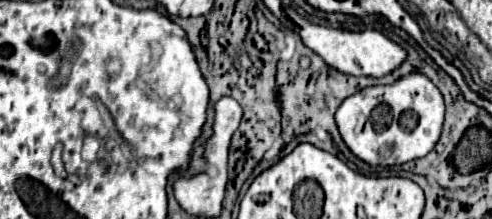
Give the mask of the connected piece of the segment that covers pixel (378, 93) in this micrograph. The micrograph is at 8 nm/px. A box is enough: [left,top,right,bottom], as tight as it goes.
[335,73,445,165]

